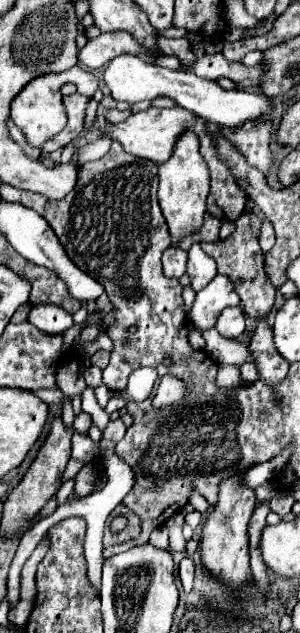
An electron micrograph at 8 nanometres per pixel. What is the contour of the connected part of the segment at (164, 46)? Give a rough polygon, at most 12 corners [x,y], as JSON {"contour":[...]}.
{"contour":[[156,35],[156,47],[166,55],[178,55],[180,61],[192,63],[188,39],[168,39]]}

